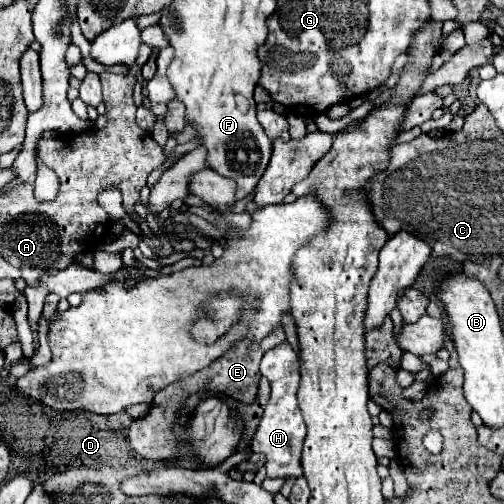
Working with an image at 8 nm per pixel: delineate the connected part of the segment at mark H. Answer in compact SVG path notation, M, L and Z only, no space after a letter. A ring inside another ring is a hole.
M280 344L272 350L268 350L260 362L260 372L270 380L270 400L264 408L264 416L260 420L260 426L252 438L252 452L262 452L266 456L266 476L268 478L280 478L280 476L294 476L298 478L302 474L300 466L300 452L302 442L306 436L306 424L302 420L296 392L300 386L300 360L298 354L292 350L290 344Z

